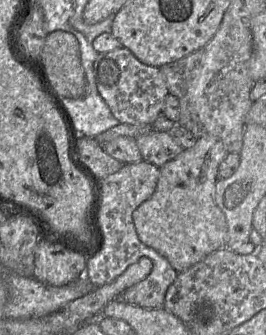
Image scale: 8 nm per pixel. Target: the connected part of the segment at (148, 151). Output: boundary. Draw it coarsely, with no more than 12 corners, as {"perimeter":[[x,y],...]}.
{"perimeter":[[168,132],[136,141],[143,160],[159,168],[183,151]]}

